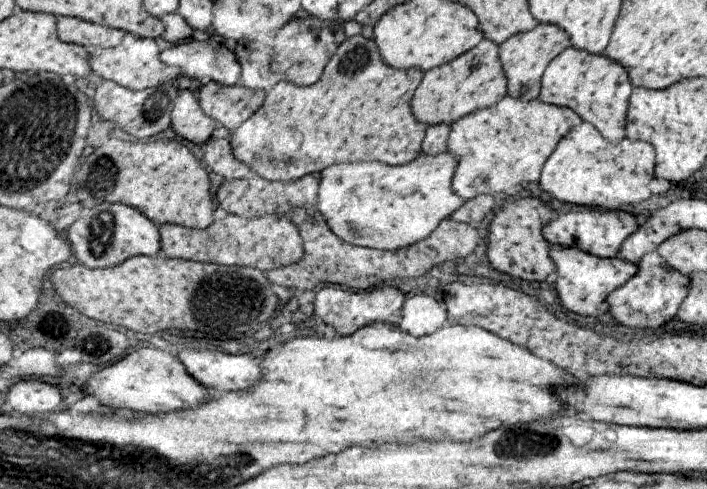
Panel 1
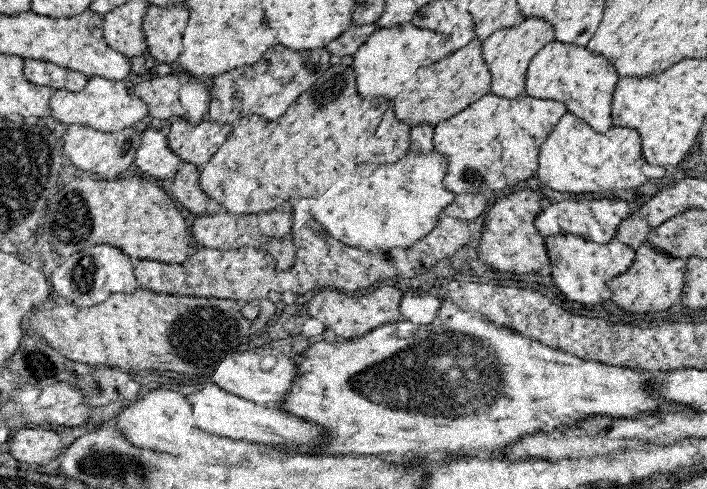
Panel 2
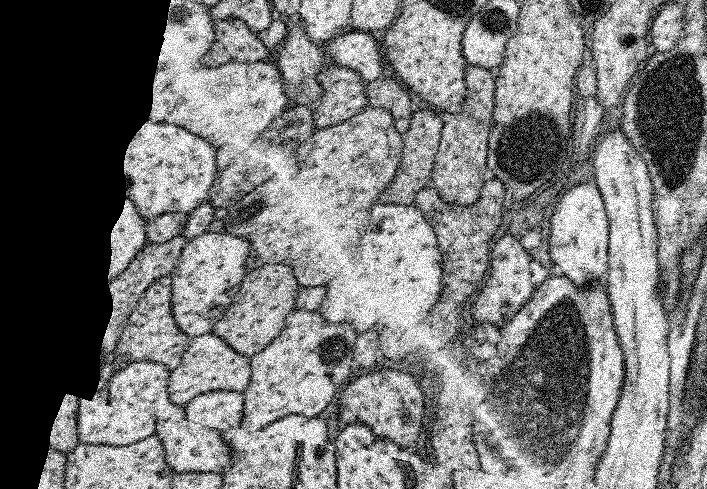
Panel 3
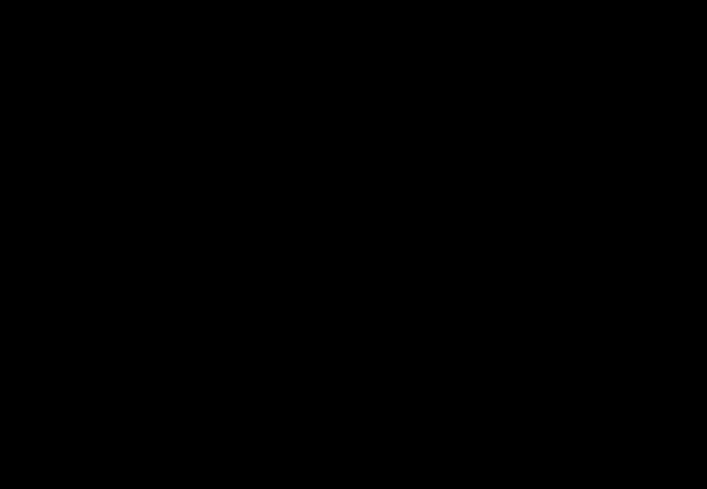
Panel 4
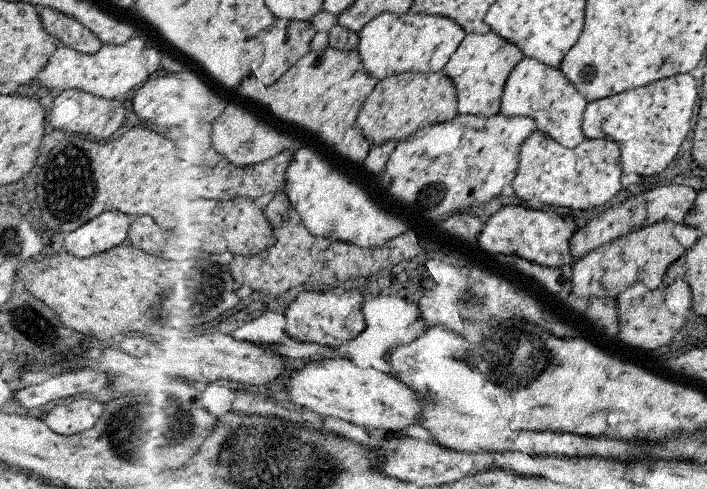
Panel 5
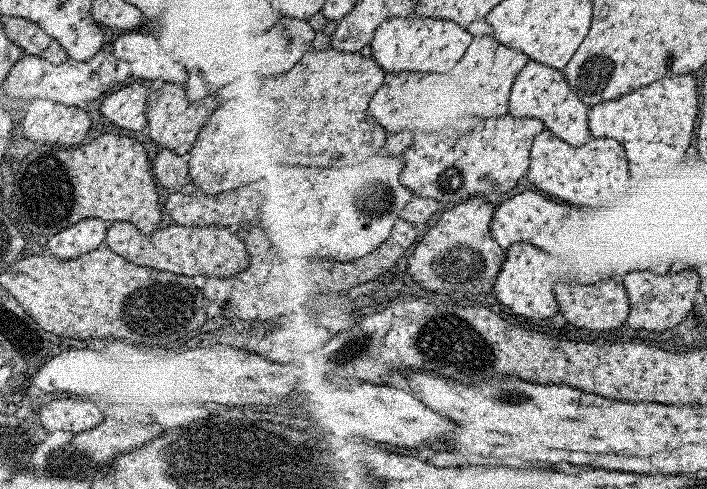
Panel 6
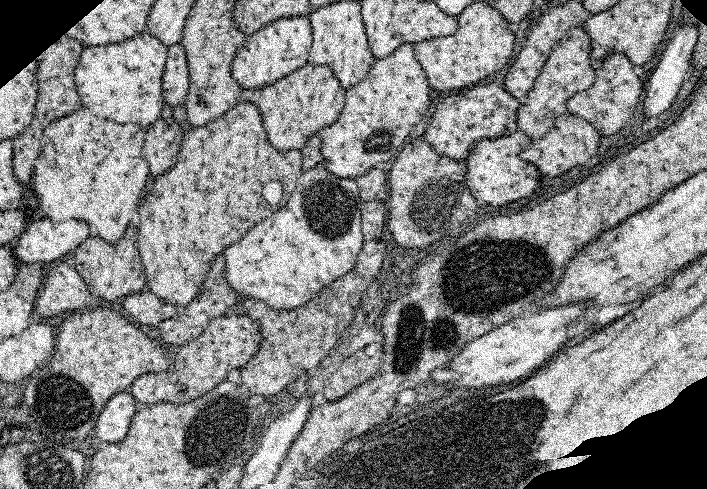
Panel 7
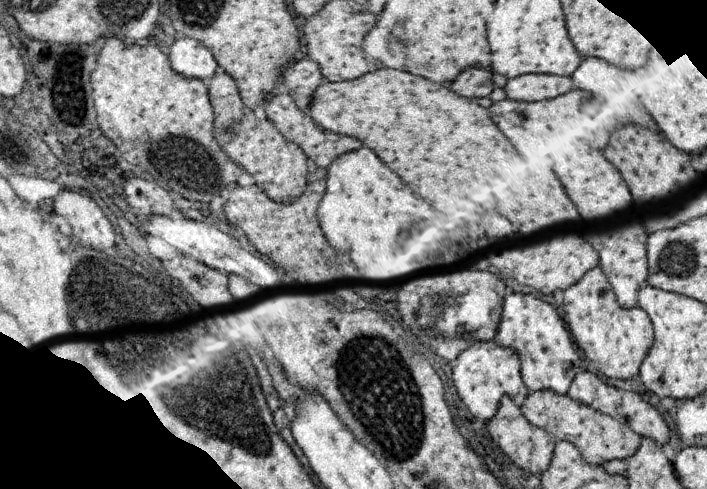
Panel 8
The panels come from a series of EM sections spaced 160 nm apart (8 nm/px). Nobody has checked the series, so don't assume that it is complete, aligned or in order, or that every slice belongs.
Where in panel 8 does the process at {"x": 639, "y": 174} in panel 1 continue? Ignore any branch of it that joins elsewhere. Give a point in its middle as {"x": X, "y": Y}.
{"x": 617, "y": 342}

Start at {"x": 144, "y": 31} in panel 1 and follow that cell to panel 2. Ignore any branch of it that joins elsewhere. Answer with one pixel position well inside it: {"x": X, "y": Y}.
{"x": 77, "y": 43}

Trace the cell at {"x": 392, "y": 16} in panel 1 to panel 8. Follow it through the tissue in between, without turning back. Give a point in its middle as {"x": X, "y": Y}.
{"x": 600, "y": 195}

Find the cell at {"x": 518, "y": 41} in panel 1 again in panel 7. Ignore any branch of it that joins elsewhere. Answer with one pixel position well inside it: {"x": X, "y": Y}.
{"x": 339, "y": 41}

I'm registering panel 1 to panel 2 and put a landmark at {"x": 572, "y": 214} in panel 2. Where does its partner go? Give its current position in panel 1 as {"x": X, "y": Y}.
{"x": 570, "y": 226}

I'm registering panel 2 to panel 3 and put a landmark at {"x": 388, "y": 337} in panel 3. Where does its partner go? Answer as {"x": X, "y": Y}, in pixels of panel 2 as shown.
{"x": 435, "y": 226}

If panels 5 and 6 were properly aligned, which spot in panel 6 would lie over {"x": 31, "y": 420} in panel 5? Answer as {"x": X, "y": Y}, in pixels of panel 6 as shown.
{"x": 22, "y": 417}

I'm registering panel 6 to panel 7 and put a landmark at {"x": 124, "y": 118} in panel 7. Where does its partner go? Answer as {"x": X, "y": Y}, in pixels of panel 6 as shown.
{"x": 268, "y": 0}

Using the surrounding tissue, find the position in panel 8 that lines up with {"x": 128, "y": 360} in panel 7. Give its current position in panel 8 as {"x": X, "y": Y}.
{"x": 255, "y": 72}

